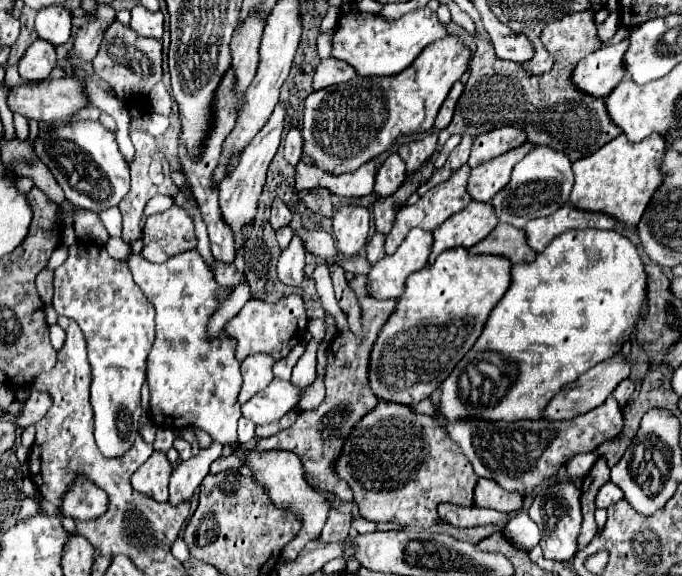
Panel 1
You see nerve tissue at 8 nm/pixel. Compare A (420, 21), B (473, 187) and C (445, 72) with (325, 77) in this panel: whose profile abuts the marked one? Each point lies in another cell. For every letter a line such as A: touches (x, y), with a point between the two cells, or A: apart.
A: touches (345, 62)
B: apart
C: touches (334, 85)

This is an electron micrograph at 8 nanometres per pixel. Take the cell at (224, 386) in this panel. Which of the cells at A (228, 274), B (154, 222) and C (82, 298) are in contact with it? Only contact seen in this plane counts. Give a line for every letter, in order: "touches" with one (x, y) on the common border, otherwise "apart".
A: touches (218, 282)
B: touches (167, 259)
C: touches (153, 310)

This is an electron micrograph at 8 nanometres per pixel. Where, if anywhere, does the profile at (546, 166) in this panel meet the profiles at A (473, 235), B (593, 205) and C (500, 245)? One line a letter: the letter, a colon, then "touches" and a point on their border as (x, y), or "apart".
A: touches (494, 212)
B: touches (572, 184)
C: touches (510, 225)

